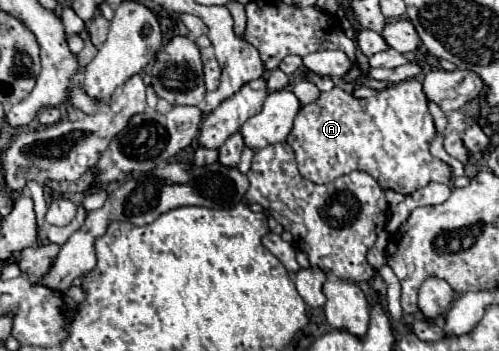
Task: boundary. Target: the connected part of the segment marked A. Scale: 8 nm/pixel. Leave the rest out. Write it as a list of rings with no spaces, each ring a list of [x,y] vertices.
[[[410,79],[390,85],[388,89],[382,89],[368,99],[354,99],[348,91],[340,87],[334,87],[328,93],[320,93],[316,101],[300,107],[286,143],[294,149],[302,177],[314,183],[330,183],[340,175],[360,169],[372,175],[384,191],[392,189],[396,193],[410,195],[412,191],[426,187],[428,183],[450,185],[452,179],[450,165],[430,155],[430,141],[434,139],[434,135],[436,135],[434,119],[428,109],[428,99],[422,91],[422,83],[418,79]]]

